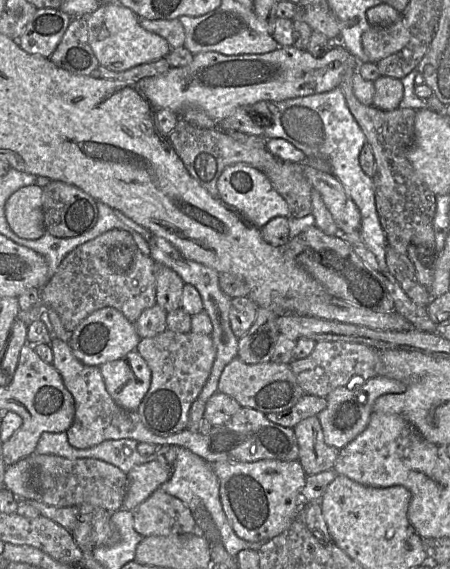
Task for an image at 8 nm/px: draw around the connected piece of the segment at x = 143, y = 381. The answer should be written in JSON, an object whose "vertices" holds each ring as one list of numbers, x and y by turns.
{"vertices":[[133,350,99,369,111,398,124,409,136,411,151,384,151,370,143,357]]}

